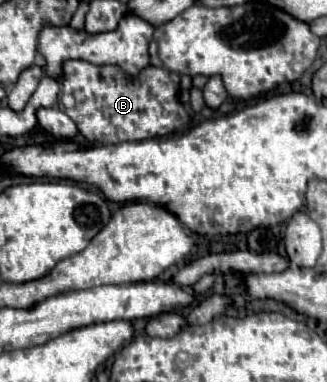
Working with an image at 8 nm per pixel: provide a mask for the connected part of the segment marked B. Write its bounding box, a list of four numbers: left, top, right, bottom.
[62,60,188,146]

